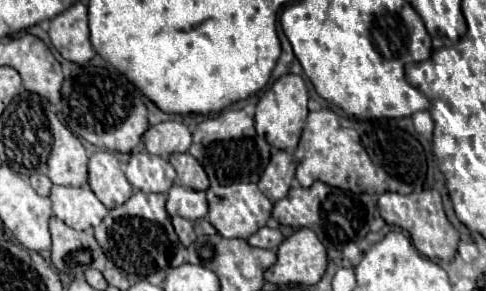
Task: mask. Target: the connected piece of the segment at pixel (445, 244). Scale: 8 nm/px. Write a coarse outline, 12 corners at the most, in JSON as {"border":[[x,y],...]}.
{"border":[[437,190],[385,192],[379,214],[415,248],[453,260],[459,234]]}

